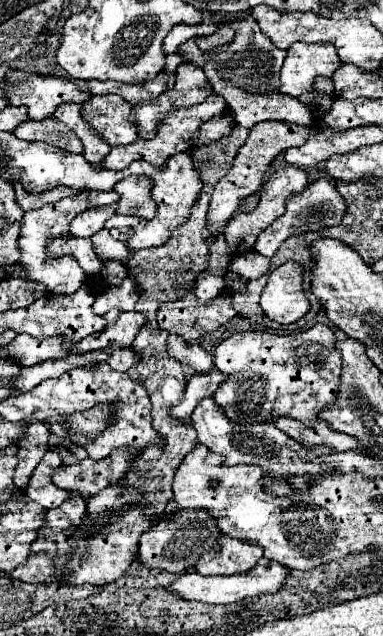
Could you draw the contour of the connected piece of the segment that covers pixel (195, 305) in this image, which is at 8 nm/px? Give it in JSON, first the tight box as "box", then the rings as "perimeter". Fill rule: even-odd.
{"box":[157,283,237,343],"perimeter":[[[191,283],[191,285],[183,291],[183,297],[181,297],[181,299],[161,303],[161,307],[159,307],[159,311],[157,311],[157,323],[159,323],[159,329],[165,329],[165,331],[171,333],[171,335],[179,335],[179,337],[183,337],[187,343],[191,343],[191,341],[199,339],[199,335],[217,331],[219,327],[227,325],[235,315],[237,315],[237,311],[235,311],[233,305],[231,305],[231,293],[229,293],[229,291],[223,291],[223,293],[221,293],[219,297],[215,297],[213,301],[207,301],[207,303],[199,305],[199,299],[197,299],[197,295],[195,295],[195,283]]]}

